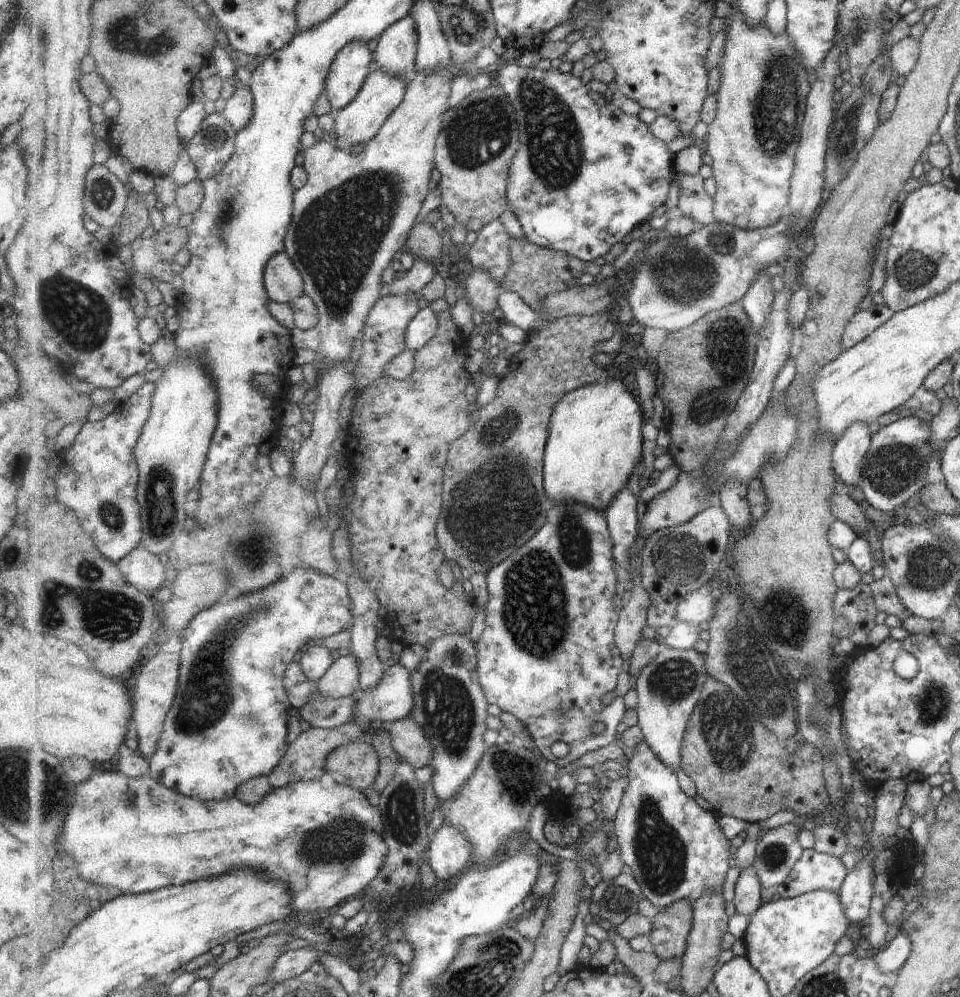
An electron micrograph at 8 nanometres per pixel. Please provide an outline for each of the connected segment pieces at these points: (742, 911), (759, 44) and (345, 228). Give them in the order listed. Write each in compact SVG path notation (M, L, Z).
M747 867L736 884L736 895L732 900L739 915L754 915L762 906L762 882L757 871Z
M732 8L732 14L725 18L730 26L726 32L726 48L720 58L721 65L721 80L719 89L716 93L717 100L717 115L713 122L708 126L706 150L712 157L712 170L714 180L716 181L716 193L714 194L715 209L714 215L716 222L733 225L734 227L750 231L755 229L768 229L770 226L776 225L787 214L788 206L790 205L790 194L792 188L792 176L796 169L796 154L800 148L802 137L802 126L806 115L806 106L808 94L812 89L812 84L809 84L809 73L802 65L800 54L797 54L796 47L793 46L792 39L785 33L784 35L776 35L771 32L767 26L766 20L759 27L750 27L745 20L745 15L740 12L734 13L736 9Z
M435 69L430 71L415 71L414 74L407 80L407 92L401 106L389 117L389 120L383 125L377 136L369 141L358 156L352 152L342 151L333 143L318 141L315 145L308 148L301 148L300 152L304 156L303 166L308 172L307 184L296 190L294 194L294 211L292 226L288 230L286 241L286 250L288 257L296 263L297 270L300 270L301 276L304 278L304 289L317 305L320 321L319 324L311 330L304 331L295 326L291 330L292 341L298 348L310 348L322 354L322 360L317 365L320 371L325 368L332 367L337 363L345 363L349 360L351 354L351 344L353 338L361 337L361 332L365 328L365 323L368 320L369 313L377 301L381 298L381 288L383 288L383 272L387 270L387 266L392 260L407 249L408 236L415 226L415 220L423 208L423 202L429 196L429 184L431 184L431 172L436 168L436 142L444 129L444 114L448 112L449 97L452 96L453 81L457 72L449 72L447 69Z

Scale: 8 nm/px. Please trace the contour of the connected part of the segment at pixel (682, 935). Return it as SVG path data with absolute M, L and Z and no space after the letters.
M689 901L663 909L653 917L654 929L649 940L655 946L655 954L663 961L684 957L694 923L694 906Z

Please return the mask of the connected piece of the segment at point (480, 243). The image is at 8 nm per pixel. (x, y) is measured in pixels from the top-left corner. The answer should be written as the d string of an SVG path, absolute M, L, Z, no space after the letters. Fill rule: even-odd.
M498 219L490 222L478 233L475 243L466 248L465 260L469 260L474 268L489 271L502 286L512 265L511 240Z

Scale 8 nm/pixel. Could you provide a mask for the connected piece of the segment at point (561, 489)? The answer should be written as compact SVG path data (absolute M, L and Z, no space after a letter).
M605 379L593 385L581 387L563 397L556 406L550 423L548 446L544 458L545 490L553 504L576 502L606 512L616 496L628 486L637 462L643 456L643 424L640 402L627 391L623 381Z

